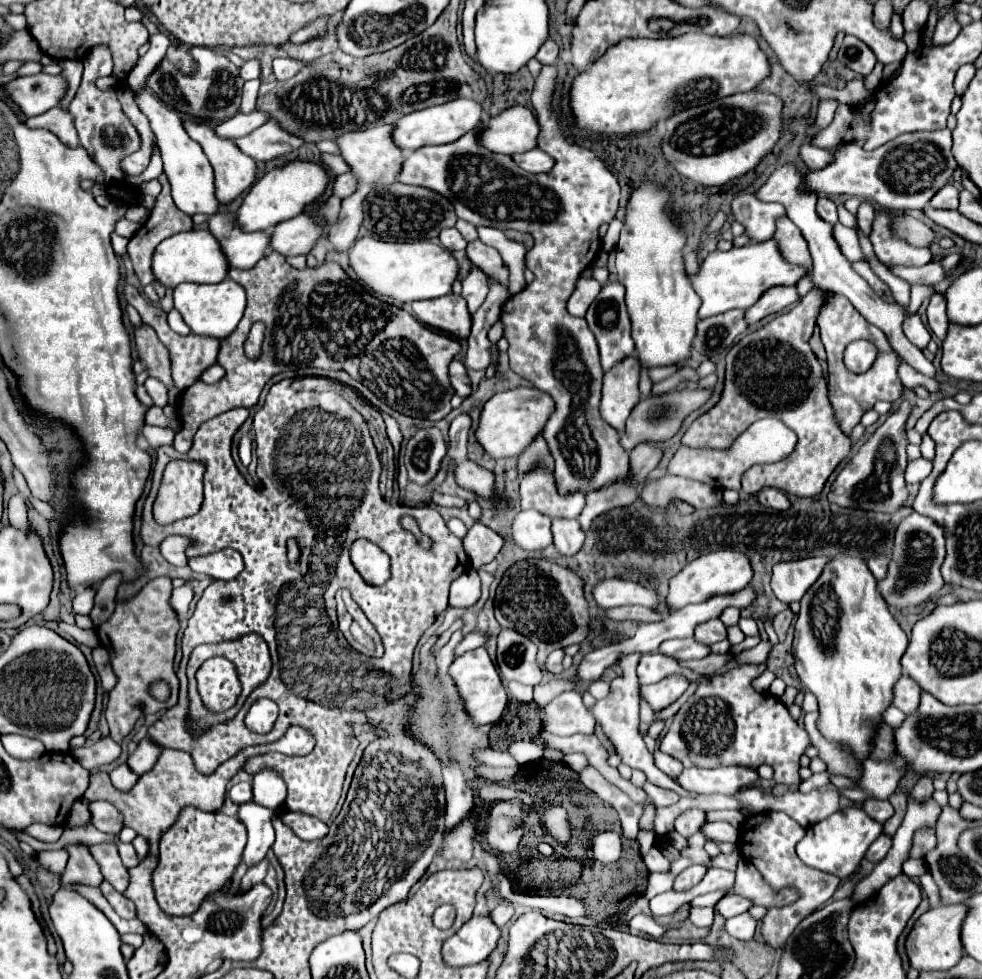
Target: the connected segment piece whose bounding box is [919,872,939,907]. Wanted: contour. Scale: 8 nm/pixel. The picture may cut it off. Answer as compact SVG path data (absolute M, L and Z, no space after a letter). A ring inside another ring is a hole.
M929 872L925 873L919 878L922 889L925 891L930 906L935 906L939 902L939 888L935 884L931 874Z

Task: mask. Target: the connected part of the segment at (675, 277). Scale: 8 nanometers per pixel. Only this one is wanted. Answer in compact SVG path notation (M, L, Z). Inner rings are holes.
M654 182L636 188L626 208L626 222L616 248L616 274L626 288L636 360L642 366L684 366L696 336L700 296L688 284L682 250L686 236L664 212L668 192Z

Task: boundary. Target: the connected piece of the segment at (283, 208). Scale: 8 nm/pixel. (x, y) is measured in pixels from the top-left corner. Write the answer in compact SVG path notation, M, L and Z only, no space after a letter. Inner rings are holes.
M296 160L288 162L284 168L274 168L252 186L252 190L248 192L248 196L236 212L236 222L244 232L272 230L278 222L290 220L298 216L304 210L304 206L314 204L324 194L328 180L328 172L316 162Z

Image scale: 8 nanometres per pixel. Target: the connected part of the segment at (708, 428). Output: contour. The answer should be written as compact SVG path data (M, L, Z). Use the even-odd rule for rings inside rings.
M808 292L790 312L784 312L776 316L772 322L762 326L756 332L746 334L740 342L736 342L730 352L726 354L726 374L724 374L724 390L720 396L720 402L710 408L706 414L696 418L692 426L682 436L682 444L688 444L690 448L712 448L712 450L728 450L734 440L756 420L760 418L778 418L782 420L790 430L796 432L798 442L790 456L782 458L774 464L754 464L742 474L742 490L746 494L760 492L762 488L778 488L786 494L794 496L816 496L822 492L828 476L834 472L834 468L846 458L850 452L850 438L840 430L840 424L836 422L832 404L828 400L828 386L822 374L822 366L814 352L808 346L808 340L816 326L816 316L820 310L820 296L818 292Z

